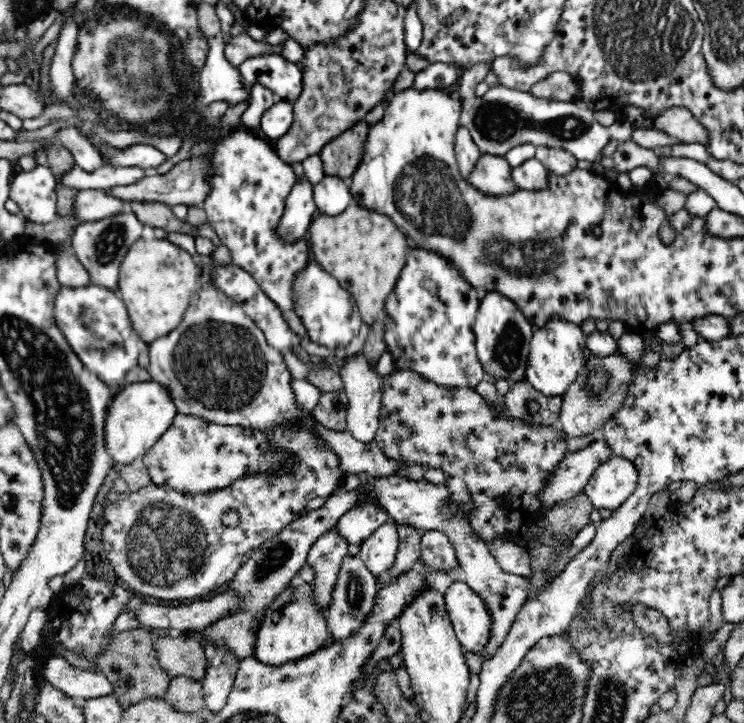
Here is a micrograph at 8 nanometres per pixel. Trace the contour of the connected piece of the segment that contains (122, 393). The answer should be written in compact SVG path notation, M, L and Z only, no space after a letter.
M154 379L123 385L115 392L106 412L106 451L112 455L113 462L118 466L130 464L134 459L144 456L160 440L160 436L172 426L177 414L176 405L172 403L168 391Z

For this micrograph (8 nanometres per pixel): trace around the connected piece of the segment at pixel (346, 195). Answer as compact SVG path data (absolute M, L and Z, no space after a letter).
M325 176L313 186L317 214L336 216L344 212L353 200L349 181L338 176Z

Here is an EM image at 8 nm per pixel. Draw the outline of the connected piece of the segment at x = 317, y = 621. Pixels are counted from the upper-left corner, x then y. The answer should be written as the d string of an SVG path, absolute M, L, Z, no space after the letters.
M310 584L290 587L286 592L282 592L267 608L266 616L257 630L256 659L262 664L280 666L308 658L314 652L318 652L318 649L325 647L324 642L328 638L325 613L316 607L313 586Z

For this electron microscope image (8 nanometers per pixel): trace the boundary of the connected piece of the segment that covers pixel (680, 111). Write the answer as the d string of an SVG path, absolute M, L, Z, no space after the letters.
M676 106L664 110L653 122L654 128L666 131L679 138L682 143L698 142L705 147L710 145L710 131L700 124L690 110Z

